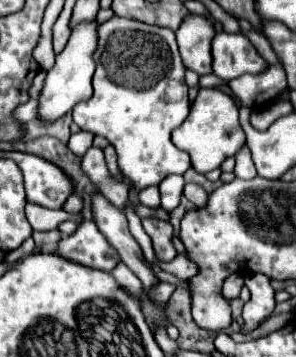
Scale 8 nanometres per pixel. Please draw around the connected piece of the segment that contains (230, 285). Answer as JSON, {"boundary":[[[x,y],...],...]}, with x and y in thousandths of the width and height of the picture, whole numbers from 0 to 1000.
{"boundary":[[[787,770],[760,782],[760,838],[794,838],[807,832],[807,815],[821,804],[821,776],[814,770]]]}

